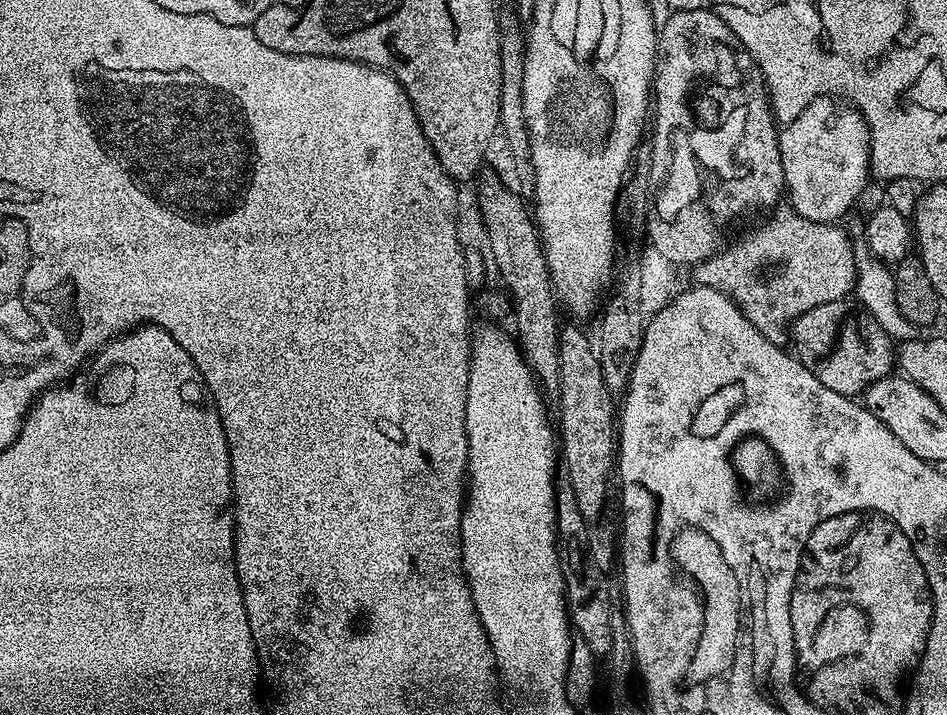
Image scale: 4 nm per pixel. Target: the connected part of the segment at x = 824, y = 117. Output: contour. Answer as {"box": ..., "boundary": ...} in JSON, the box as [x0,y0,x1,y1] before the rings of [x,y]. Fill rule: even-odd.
{"box":[778,96,872,224],"boundary":[[[819,96],[798,114],[798,118],[794,118],[794,122],[783,125],[778,135],[786,196],[795,212],[802,214],[802,218],[810,218],[810,222],[830,224],[857,207],[859,194],[870,181],[872,166],[870,130],[866,118],[857,108],[831,96]]]}

